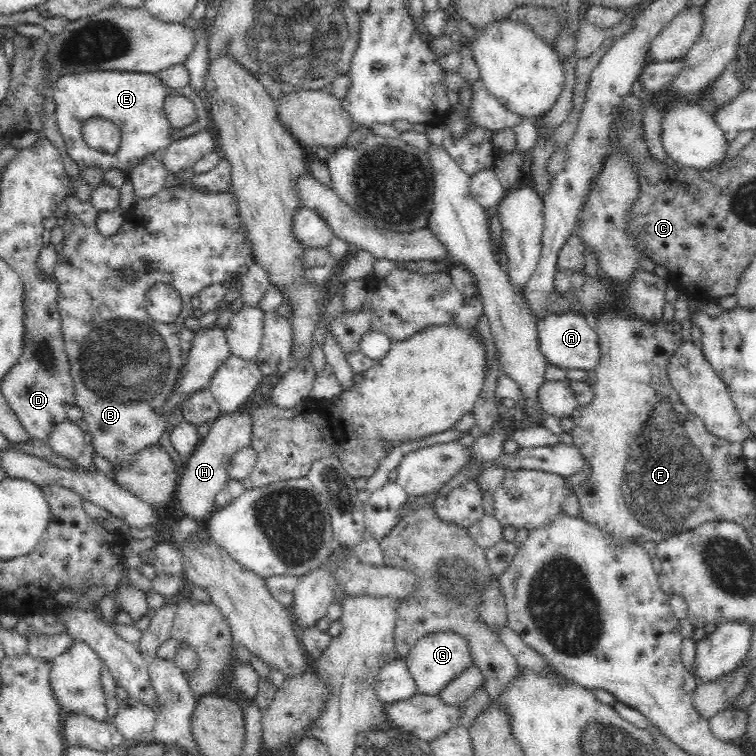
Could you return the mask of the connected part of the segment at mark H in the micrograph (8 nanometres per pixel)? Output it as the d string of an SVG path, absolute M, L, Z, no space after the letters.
M244 406L234 412L222 413L210 426L208 436L199 442L198 447L187 459L184 459L184 465L175 486L175 494L186 517L206 524L207 518L215 510L215 496L230 479L226 467L230 458L238 450L251 446L252 410L251 407Z

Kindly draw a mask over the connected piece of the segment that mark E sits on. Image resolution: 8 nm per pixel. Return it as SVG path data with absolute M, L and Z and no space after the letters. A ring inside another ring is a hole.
M102 70L94 72L74 72L59 77L54 84L55 112L57 128L63 136L68 156L76 162L80 172L82 168L119 168L128 174L138 162L152 154L160 154L170 143L192 134L202 132L211 126L209 109L203 96L197 94L190 85L172 88L164 85L156 73L129 73L128 71ZM174 94L186 96L196 111L192 124L182 128L171 126L163 104L166 96ZM90 118L104 118L113 122L121 132L121 143L114 154L106 154L90 148L82 134L82 124Z

